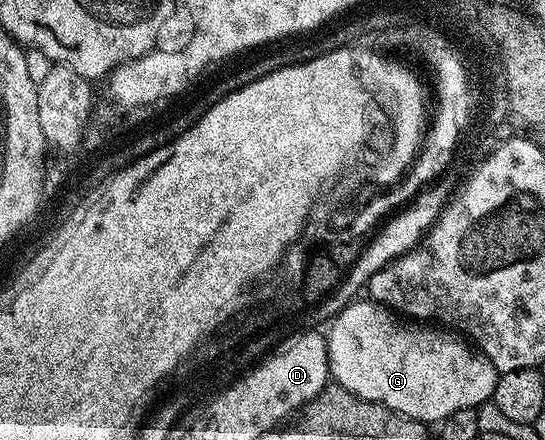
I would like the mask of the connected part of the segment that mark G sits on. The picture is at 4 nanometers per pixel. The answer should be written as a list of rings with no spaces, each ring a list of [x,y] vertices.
[[[358,298],[347,305],[329,321],[329,328],[330,332],[327,331],[325,337],[333,383],[347,388],[360,398],[380,402],[405,416],[427,422],[441,422],[448,418],[448,414],[456,414],[456,410],[487,403],[496,390],[499,372],[486,356],[476,354],[475,349],[457,331],[443,330],[426,322],[403,318],[386,305],[376,304],[369,298]]]

